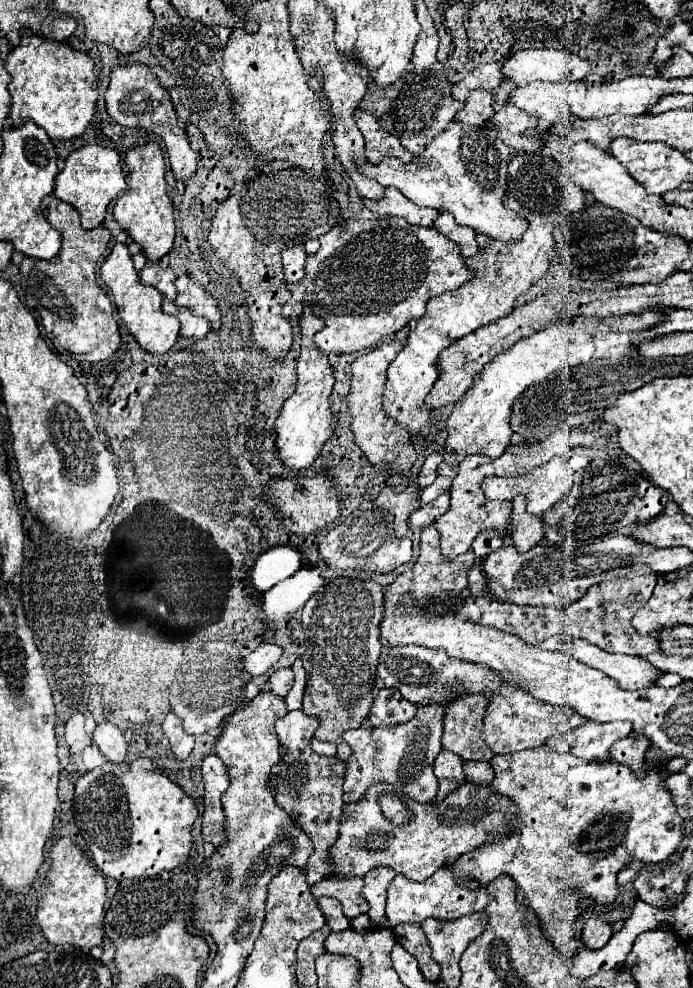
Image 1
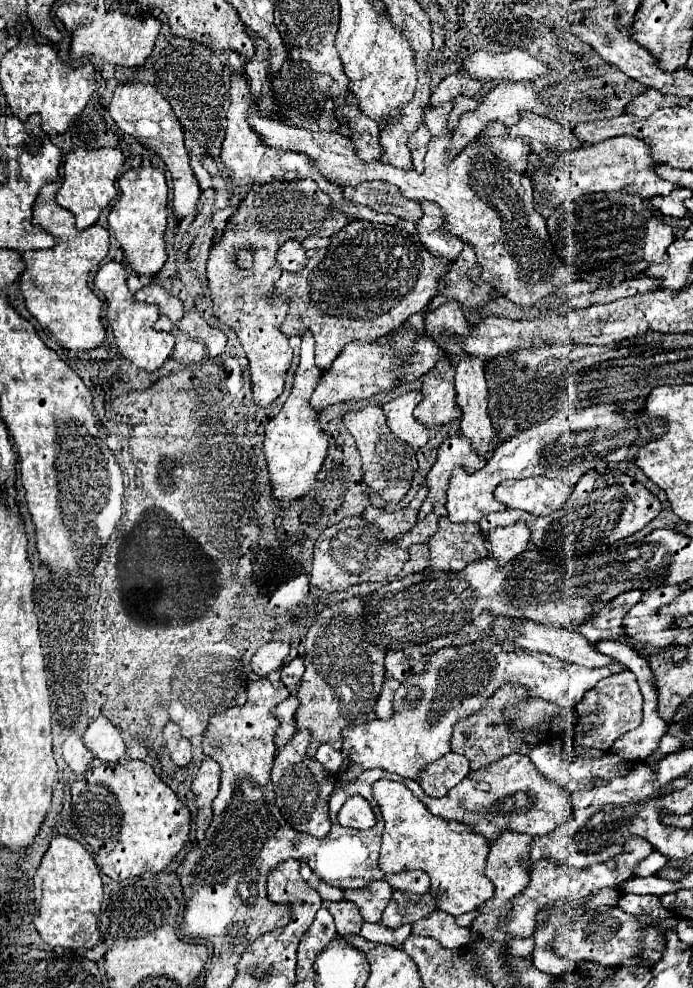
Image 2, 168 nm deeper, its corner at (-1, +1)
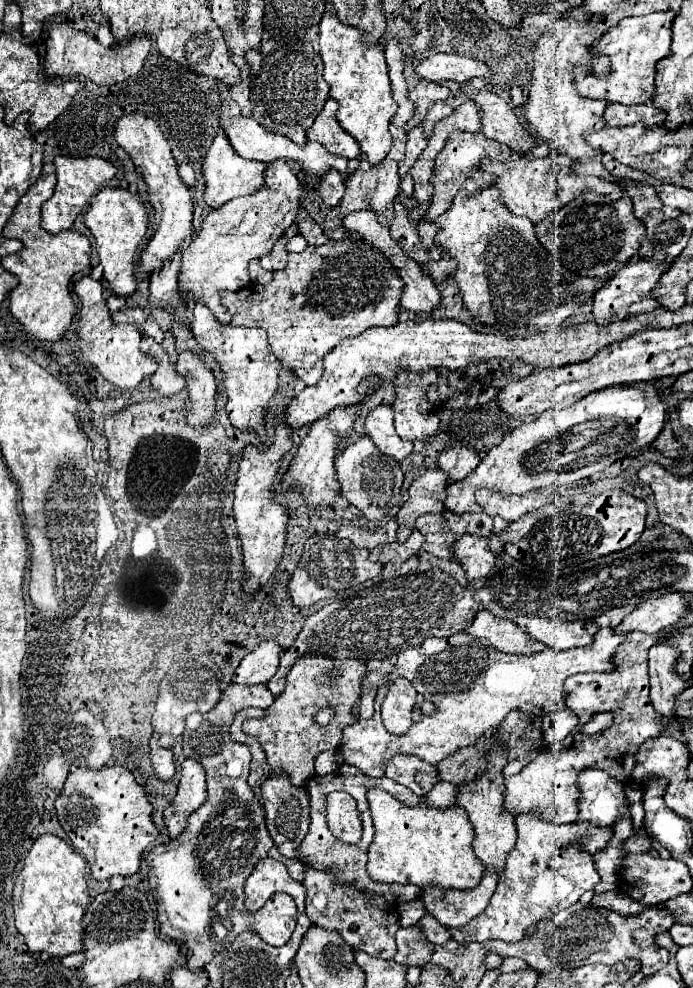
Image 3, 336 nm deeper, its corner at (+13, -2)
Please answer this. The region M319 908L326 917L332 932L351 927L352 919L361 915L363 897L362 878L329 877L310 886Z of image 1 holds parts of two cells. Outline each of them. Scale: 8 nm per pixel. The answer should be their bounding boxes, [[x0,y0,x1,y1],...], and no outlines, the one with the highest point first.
[[310,876,362,920],[316,896,351,932]]

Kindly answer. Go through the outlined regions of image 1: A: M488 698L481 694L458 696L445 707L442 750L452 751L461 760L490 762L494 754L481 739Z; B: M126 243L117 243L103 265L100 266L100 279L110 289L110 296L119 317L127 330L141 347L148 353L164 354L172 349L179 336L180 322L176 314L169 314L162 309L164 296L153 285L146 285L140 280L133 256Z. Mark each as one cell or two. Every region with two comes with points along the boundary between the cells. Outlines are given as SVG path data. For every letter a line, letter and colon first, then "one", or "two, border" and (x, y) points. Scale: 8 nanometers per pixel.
A: one
B: one

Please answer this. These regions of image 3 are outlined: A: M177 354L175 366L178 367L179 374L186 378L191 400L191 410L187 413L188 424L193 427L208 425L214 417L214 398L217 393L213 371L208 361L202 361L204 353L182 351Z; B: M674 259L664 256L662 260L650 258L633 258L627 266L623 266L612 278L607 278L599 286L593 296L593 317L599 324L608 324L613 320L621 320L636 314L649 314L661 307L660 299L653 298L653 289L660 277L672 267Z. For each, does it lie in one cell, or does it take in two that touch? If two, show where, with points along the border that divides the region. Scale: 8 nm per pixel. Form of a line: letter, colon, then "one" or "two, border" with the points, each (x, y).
A: one
B: one

